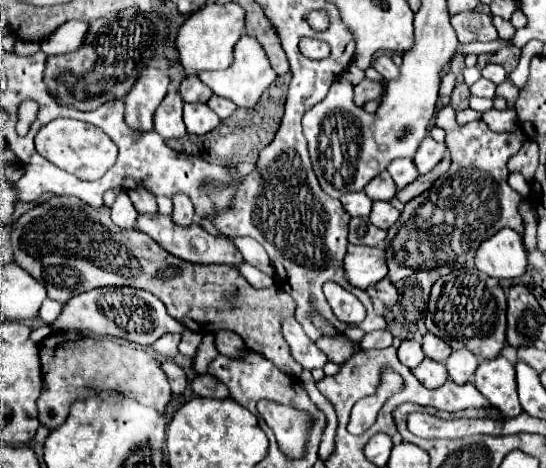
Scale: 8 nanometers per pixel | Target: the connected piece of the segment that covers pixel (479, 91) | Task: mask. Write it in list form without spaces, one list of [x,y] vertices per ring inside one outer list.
[[[478,79],[472,87],[470,87],[470,93],[476,95],[476,97],[486,97],[486,99],[492,99],[494,97],[494,89],[496,85],[488,79]]]

